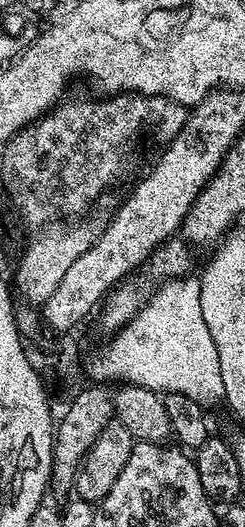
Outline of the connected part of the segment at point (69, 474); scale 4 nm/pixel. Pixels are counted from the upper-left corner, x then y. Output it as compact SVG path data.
M89 384L86 390L81 390L74 396L73 403L65 410L65 415L62 418L60 415L53 435L53 471L49 477L49 490L52 493L69 495L74 493L75 483L77 481L77 469L81 466L81 461L85 458L85 453L89 451L91 444L95 444L99 432L103 432L103 428L114 421L113 396L114 391L108 385Z

